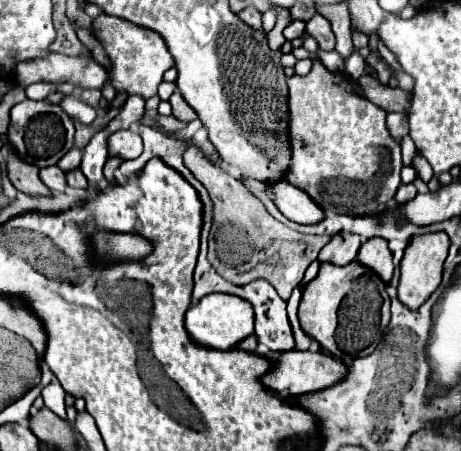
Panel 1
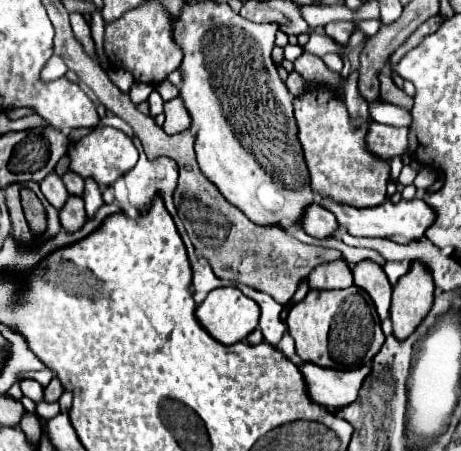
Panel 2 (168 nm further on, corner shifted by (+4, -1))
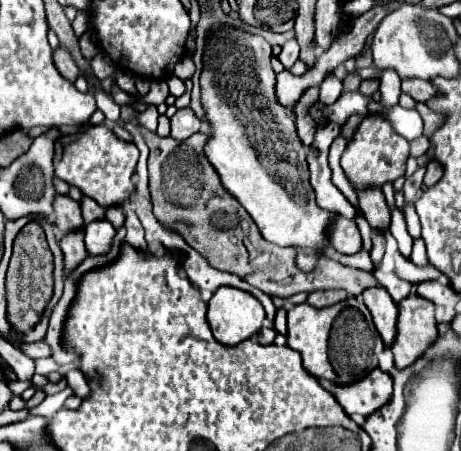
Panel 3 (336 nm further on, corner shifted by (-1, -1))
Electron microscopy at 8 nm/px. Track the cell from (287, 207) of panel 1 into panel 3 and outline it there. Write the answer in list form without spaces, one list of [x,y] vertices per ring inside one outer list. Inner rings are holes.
[[[334,218],[334,226],[328,230],[330,246],[336,248],[340,254],[356,254],[362,250],[362,238],[356,228],[356,222],[348,218]]]

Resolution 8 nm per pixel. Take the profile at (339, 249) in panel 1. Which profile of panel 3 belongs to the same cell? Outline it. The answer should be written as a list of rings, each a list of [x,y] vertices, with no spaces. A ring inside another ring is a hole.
[[[318,290],[308,296],[308,304],[314,308],[328,308],[346,298],[348,298],[348,294],[344,290]]]

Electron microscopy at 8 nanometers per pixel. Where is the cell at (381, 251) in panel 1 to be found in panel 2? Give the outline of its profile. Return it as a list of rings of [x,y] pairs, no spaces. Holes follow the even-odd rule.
[[[361,260],[353,268],[353,278],[355,278],[355,284],[371,296],[381,320],[387,318],[389,304],[391,304],[391,282],[385,276],[383,268],[373,260]]]

